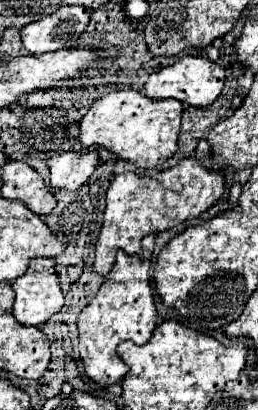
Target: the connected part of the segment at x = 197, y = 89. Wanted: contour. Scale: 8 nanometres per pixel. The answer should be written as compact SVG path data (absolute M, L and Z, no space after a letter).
M184 55L174 65L168 65L150 73L144 85L144 95L152 99L178 99L192 107L206 107L214 103L216 97L222 93L224 79L226 79L226 67L210 61L208 57Z

